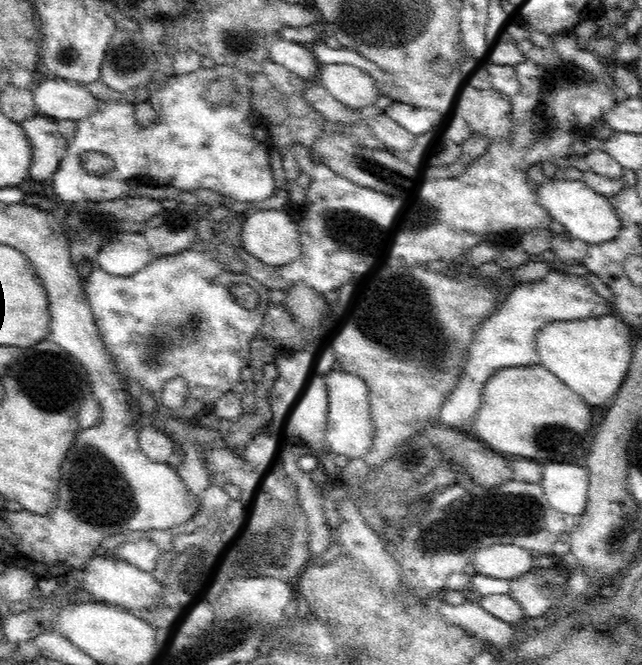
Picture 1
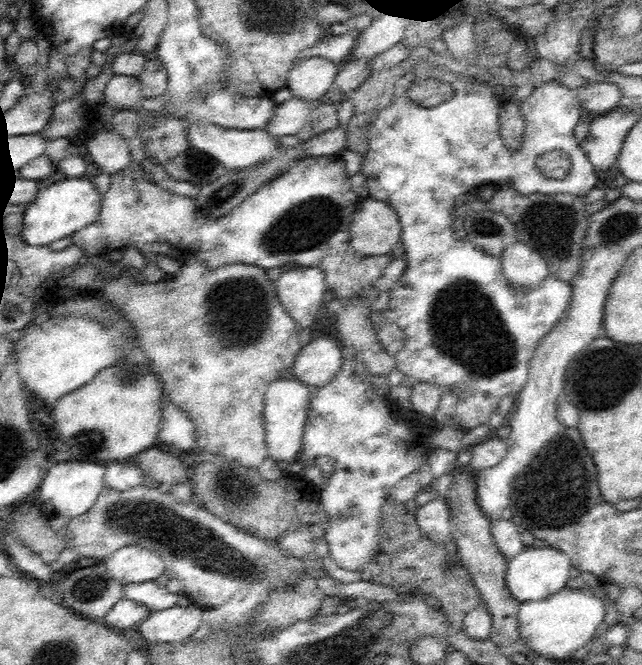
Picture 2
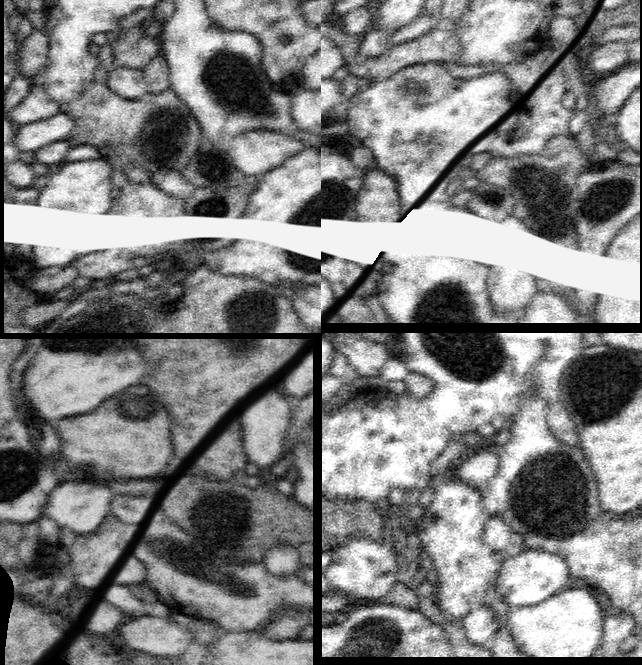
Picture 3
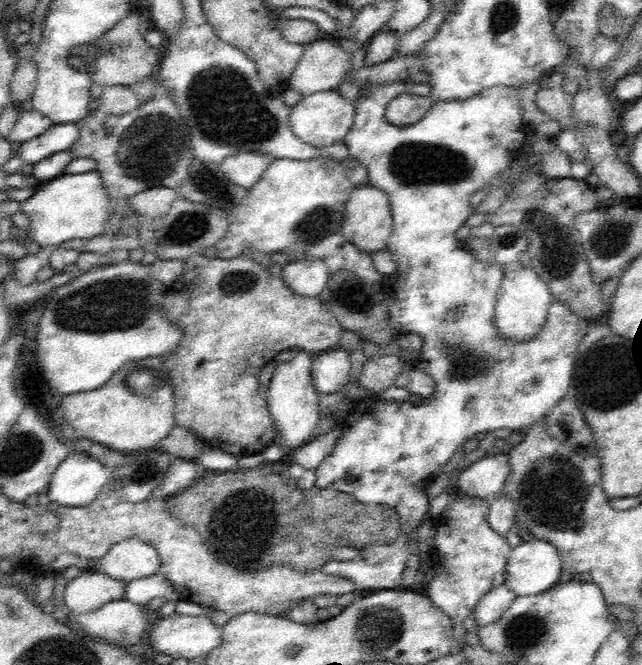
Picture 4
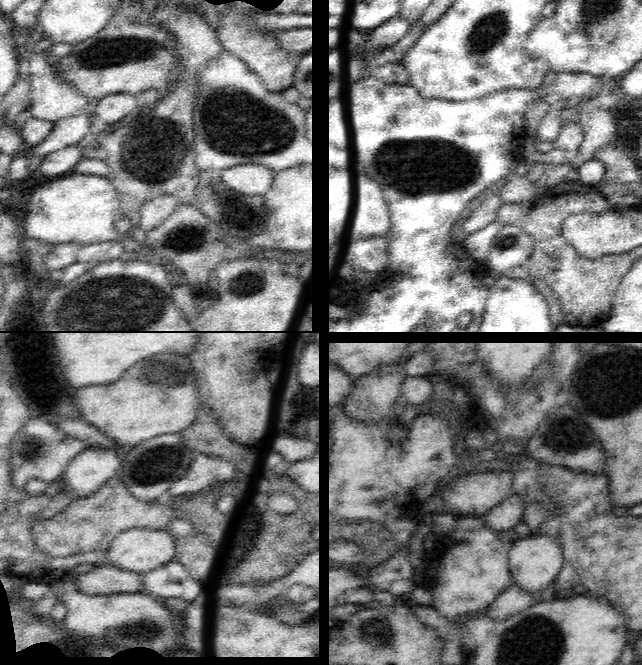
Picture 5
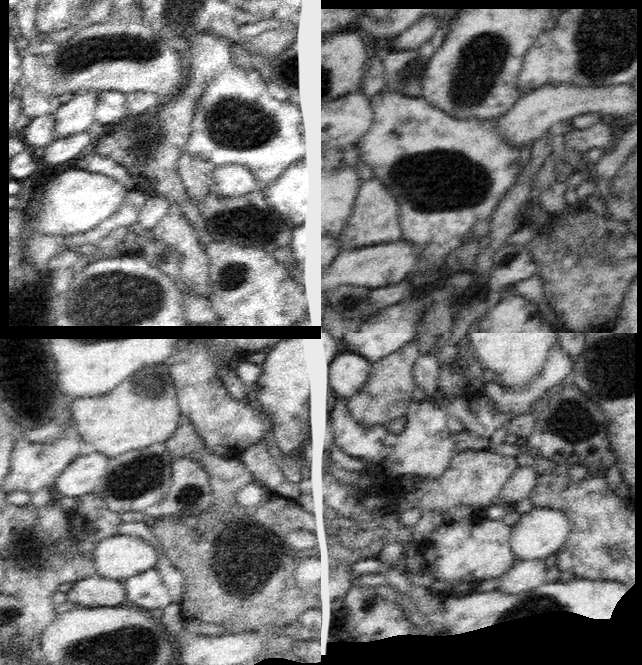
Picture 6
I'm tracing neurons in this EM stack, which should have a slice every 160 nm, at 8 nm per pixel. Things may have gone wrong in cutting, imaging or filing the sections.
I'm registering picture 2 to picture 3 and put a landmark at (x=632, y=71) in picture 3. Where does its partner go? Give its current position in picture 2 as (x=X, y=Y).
(x=639, y=107)

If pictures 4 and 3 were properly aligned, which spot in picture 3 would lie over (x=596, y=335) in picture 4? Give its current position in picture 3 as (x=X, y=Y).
(x=588, y=341)

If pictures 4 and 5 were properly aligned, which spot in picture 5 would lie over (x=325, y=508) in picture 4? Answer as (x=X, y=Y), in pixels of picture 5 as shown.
(x=305, y=497)

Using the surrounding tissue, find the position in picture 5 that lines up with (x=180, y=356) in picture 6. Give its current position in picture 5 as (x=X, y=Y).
(x=205, y=344)

